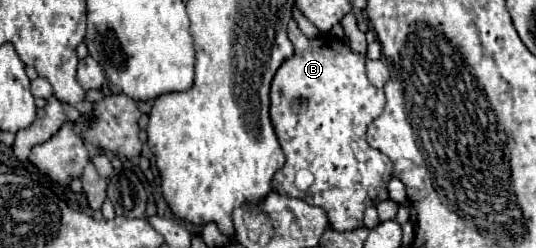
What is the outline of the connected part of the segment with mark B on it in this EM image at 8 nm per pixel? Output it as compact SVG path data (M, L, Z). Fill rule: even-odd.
M293 19L287 25L287 35L295 47L295 53L281 63L271 83L271 123L287 157L285 167L273 177L273 191L303 199L309 205L323 207L335 231L359 229L363 227L363 211L387 199L387 183L393 177L393 163L389 161L389 157L369 147L369 143L365 141L367 125L383 111L383 89L377 89L369 83L365 75L365 55L353 53L349 45L345 45L337 37L307 39ZM301 169L313 173L313 185L305 191L295 185L295 175Z

